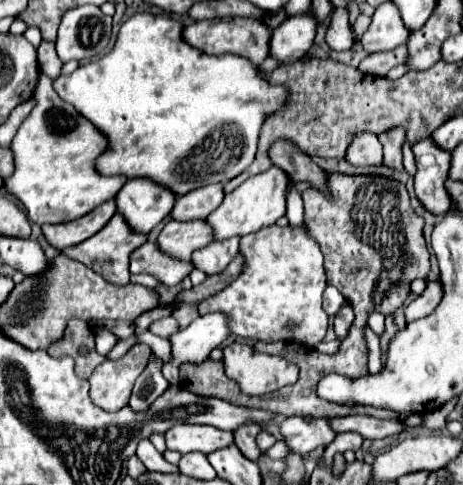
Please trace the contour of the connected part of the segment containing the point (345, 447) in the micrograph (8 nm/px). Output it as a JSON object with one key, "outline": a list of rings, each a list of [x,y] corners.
{"outline":[[[338,433],[336,437],[334,437],[334,441],[324,449],[324,453],[322,453],[322,463],[326,463],[326,465],[330,465],[332,463],[332,457],[334,457],[334,453],[344,453],[344,451],[358,451],[360,449],[360,445],[362,445],[362,437],[358,435],[358,433]]]}

